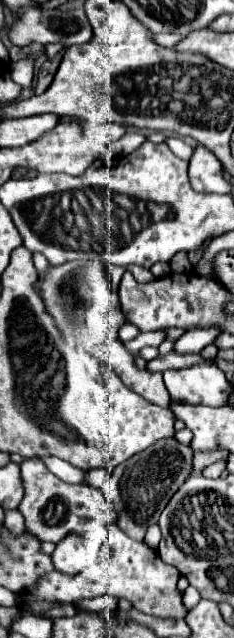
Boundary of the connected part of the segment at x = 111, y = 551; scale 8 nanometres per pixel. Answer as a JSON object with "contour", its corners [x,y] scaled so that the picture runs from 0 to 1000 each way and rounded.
{"contour":[[[466,818],[466,846],[432,862],[423,884],[363,890],[329,903],[286,903],[261,897],[209,897],[158,906],[158,915],[107,928],[90,937],[107,944],[184,940],[184,944],[329,944],[372,937],[415,937],[440,931],[483,931],[500,937],[543,937],[568,950],[620,962],[679,966],[679,969],[791,969],[799,956],[774,944],[774,931],[756,928],[765,897],[756,890],[705,884],[662,859],[637,859],[620,850],[560,846],[534,840],[491,818]]]}

